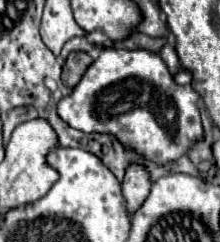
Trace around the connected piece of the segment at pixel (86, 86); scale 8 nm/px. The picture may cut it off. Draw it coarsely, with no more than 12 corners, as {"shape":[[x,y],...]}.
{"shape":[[102,49],[58,115],[160,165],[202,137],[198,93]]}

